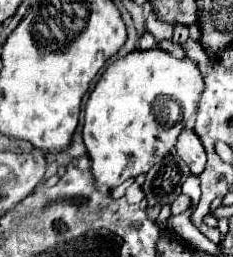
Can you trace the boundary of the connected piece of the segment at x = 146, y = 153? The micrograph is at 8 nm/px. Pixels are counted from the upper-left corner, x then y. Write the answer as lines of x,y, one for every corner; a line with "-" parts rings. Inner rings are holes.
137,49
111,63
85,103
83,143
91,159
95,189
109,193
167,157
175,149
181,129
193,117
201,93
201,73
189,57
175,59
161,49

